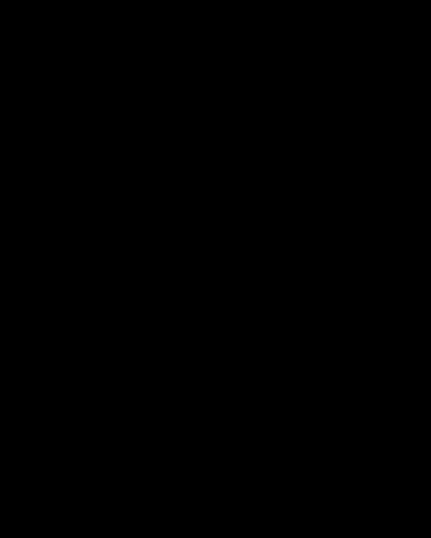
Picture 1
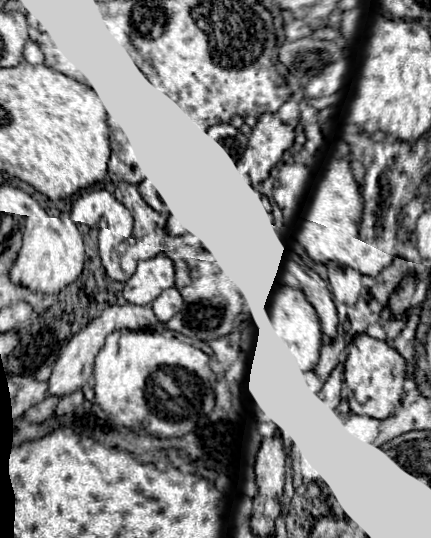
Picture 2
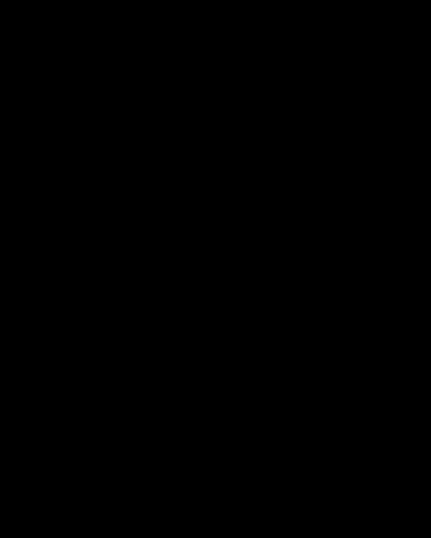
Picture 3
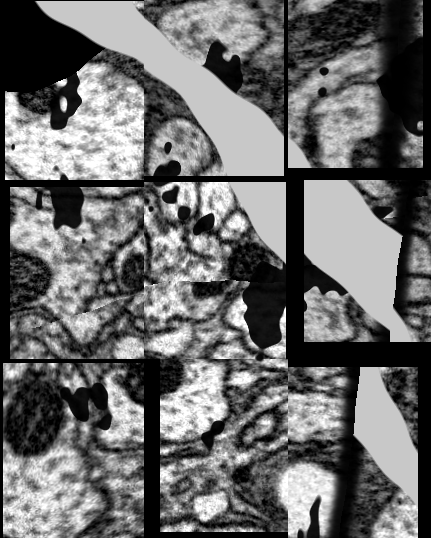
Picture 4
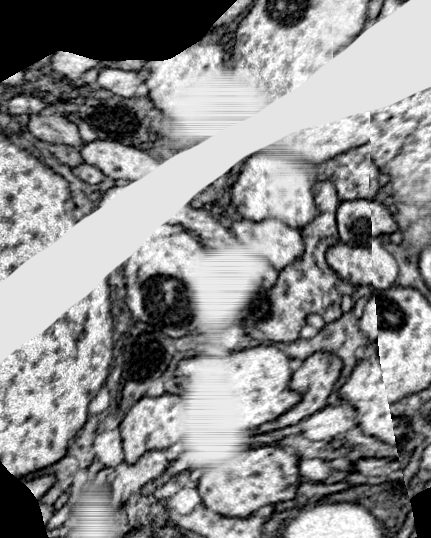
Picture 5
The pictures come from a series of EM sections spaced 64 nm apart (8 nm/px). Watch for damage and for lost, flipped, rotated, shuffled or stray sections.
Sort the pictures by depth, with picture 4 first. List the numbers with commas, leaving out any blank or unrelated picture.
4, 2, 5

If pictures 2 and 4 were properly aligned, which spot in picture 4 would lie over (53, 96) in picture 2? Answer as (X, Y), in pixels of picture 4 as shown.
(38, 156)

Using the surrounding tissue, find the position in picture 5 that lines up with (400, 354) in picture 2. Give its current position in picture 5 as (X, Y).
(294, 491)

